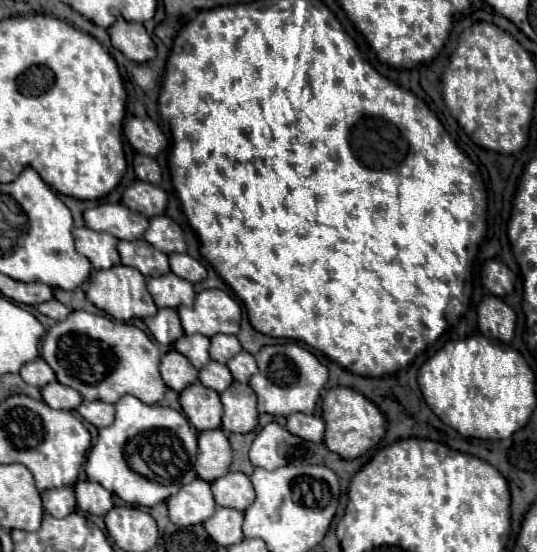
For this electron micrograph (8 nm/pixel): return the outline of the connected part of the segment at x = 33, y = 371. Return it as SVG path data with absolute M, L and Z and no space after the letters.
M37 358L29 364L25 364L21 370L19 370L21 378L31 384L31 386L37 386L37 388L43 388L45 384L53 382L55 380L55 374L51 370L51 366L43 360L43 358Z

